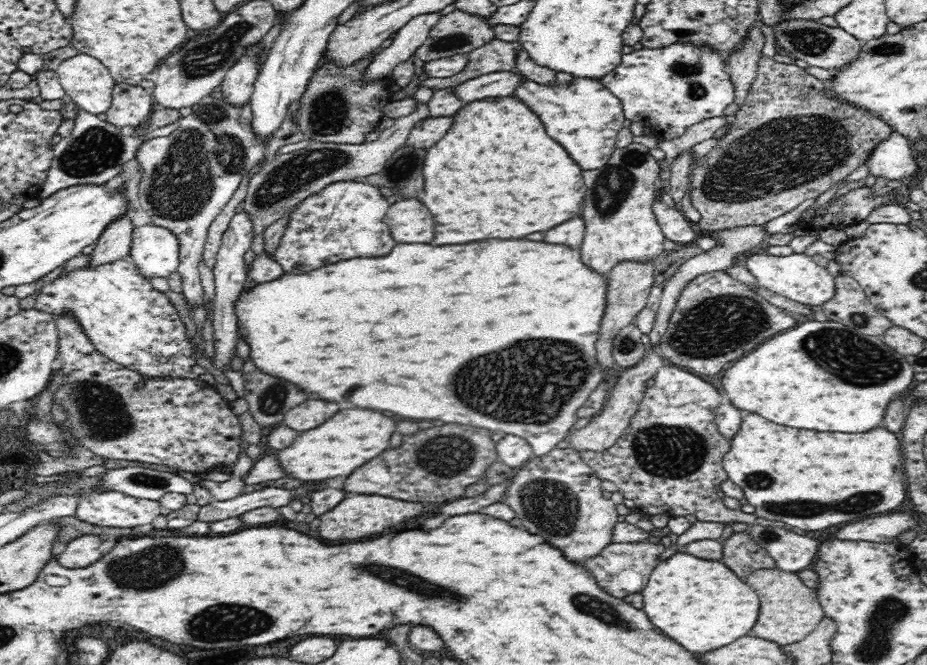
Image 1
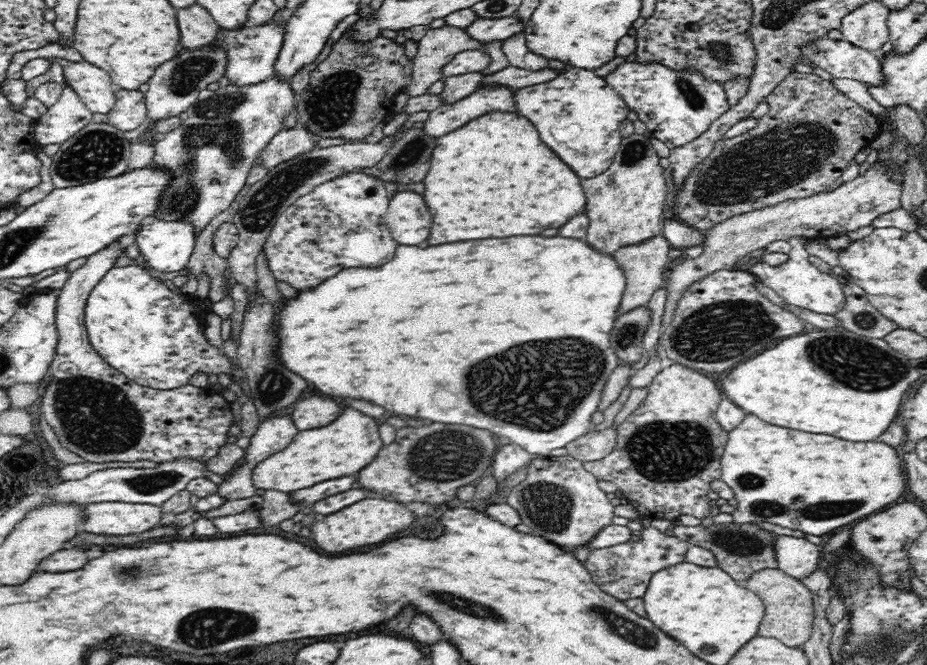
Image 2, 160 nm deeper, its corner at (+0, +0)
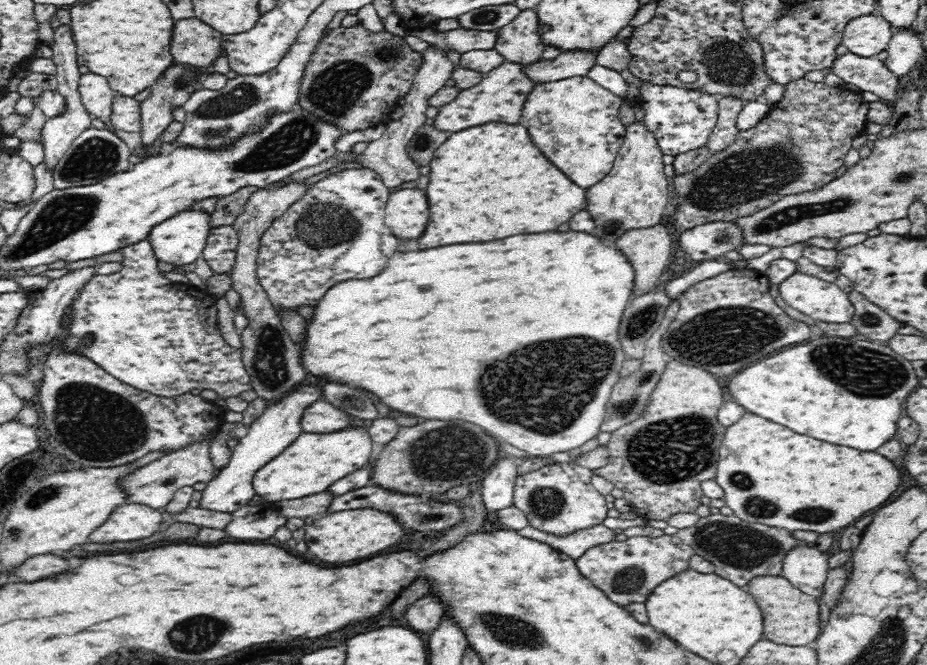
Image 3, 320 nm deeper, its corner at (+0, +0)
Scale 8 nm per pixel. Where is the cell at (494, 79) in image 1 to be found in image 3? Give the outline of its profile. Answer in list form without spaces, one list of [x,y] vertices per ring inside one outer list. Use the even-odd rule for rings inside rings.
[[[564,50],[552,60],[540,60],[526,68],[536,83],[586,76],[597,65],[598,50]]]

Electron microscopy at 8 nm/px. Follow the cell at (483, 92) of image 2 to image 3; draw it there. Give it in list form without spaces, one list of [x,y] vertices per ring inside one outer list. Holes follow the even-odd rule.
[[[504,62],[500,67],[483,73],[482,80],[476,86],[461,90],[452,102],[439,107],[431,123],[438,130],[449,133],[488,123],[518,124],[527,96],[537,84],[525,73],[528,66],[532,65]]]

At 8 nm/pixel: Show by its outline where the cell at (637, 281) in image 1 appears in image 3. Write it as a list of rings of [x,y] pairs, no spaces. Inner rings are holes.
[[[658,222],[650,228],[626,231],[615,240],[614,246],[628,257],[634,267],[634,290],[648,293],[656,288],[671,261],[674,243],[666,227]]]

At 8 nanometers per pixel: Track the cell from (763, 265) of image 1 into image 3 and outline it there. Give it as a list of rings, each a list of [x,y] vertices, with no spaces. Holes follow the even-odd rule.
[[[796,271],[779,284],[781,297],[792,308],[814,320],[832,324],[850,323],[855,313],[849,295],[835,283]]]

